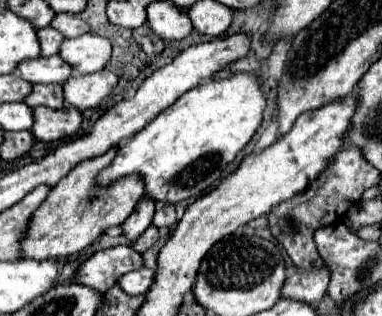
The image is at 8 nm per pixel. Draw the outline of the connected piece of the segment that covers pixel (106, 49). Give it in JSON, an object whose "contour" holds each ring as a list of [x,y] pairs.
{"contour":[[[82,34],[78,38],[64,38],[58,54],[68,66],[72,66],[74,72],[92,74],[106,66],[112,46],[102,36]]]}

